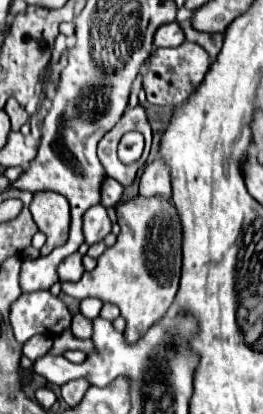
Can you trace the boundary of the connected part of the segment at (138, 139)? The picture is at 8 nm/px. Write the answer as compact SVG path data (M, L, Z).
M128 132L120 140L120 160L124 164L132 164L142 156L144 148L144 138L140 132Z

